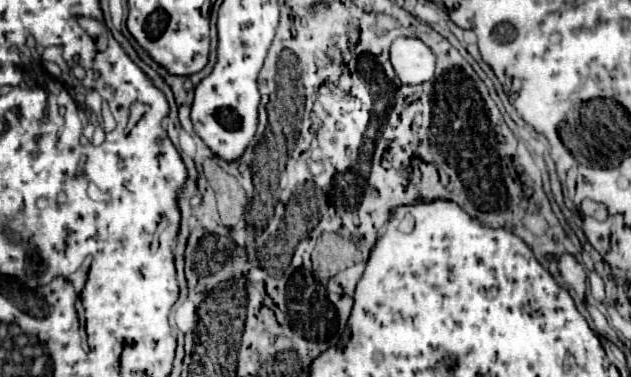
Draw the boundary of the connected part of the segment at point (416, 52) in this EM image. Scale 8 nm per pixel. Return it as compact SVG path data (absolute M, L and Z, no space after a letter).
M398 38L390 48L390 62L404 84L422 84L434 76L434 52L420 38Z

